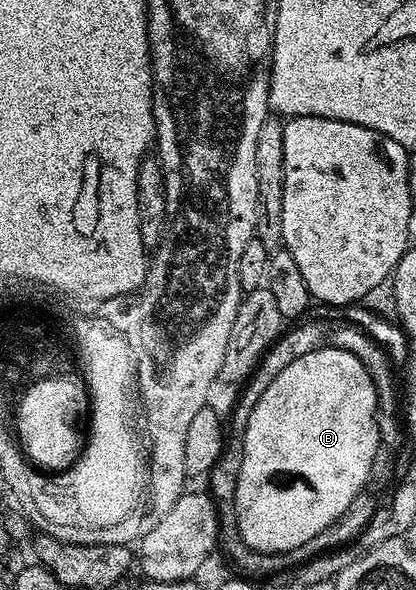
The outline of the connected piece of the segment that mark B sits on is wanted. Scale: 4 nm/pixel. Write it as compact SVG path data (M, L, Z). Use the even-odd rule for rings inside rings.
M316 349L301 358L294 359L288 367L279 372L278 377L273 383L262 392L260 398L253 400L248 413L248 426L244 429L244 454L242 455L242 471L238 475L236 484L236 518L238 519L238 532L242 539L254 551L259 553L289 553L302 543L307 543L309 539L314 539L330 523L334 523L348 510L350 503L359 493L365 492L367 481L372 477L372 464L376 458L376 453L380 450L380 432L376 422L376 385L370 379L366 367L350 351L341 349Z

